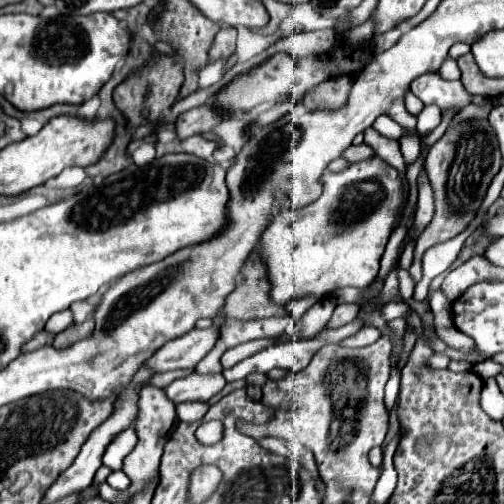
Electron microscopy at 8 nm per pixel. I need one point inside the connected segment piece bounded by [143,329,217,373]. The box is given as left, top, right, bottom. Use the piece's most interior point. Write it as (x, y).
(184, 353)

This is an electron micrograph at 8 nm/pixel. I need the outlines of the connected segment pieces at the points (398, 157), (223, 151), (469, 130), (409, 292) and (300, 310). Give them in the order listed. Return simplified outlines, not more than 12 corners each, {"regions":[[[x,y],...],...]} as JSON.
{"regions":[[[365,131],[365,143],[395,169],[405,171],[399,143],[373,131]],[[221,145],[214,152],[215,160],[224,168],[233,165],[236,151]],[[467,121],[429,149],[429,247],[471,225],[501,153],[489,121]],[[396,269],[403,301],[413,296],[415,283],[408,270]],[[311,297],[291,301],[287,315],[295,321],[303,317],[315,299]]]}

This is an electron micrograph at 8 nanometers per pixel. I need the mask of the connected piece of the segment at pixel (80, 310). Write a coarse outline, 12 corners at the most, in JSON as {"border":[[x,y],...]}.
{"border":[[87,301],[73,303],[73,323],[83,323],[93,313]]}

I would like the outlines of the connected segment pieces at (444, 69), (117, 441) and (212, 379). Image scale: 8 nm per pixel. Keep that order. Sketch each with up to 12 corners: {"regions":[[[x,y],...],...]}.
{"regions":[[[443,61],[439,73],[443,79],[459,79],[457,61]],[[133,427],[115,435],[103,453],[103,465],[121,469],[135,449]],[[223,375],[175,379],[165,387],[177,403],[209,401],[225,387]]]}

